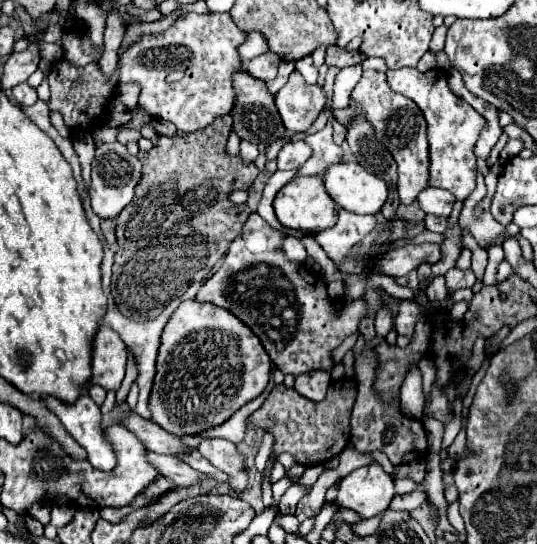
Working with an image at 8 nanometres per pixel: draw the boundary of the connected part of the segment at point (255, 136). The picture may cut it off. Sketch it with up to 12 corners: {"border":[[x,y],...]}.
{"border":[[232,74],[232,132],[252,144],[284,138],[266,84]]}

